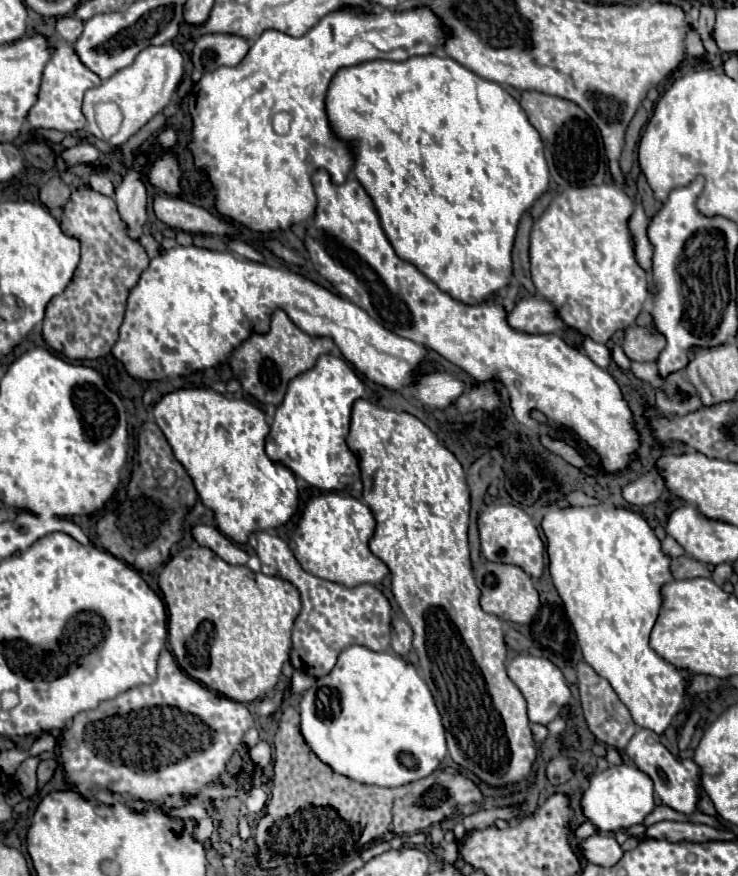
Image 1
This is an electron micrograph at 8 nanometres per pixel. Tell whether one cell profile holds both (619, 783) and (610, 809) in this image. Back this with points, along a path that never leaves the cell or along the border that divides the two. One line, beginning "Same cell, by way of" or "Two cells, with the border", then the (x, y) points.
Same cell, by way of (622, 806)

